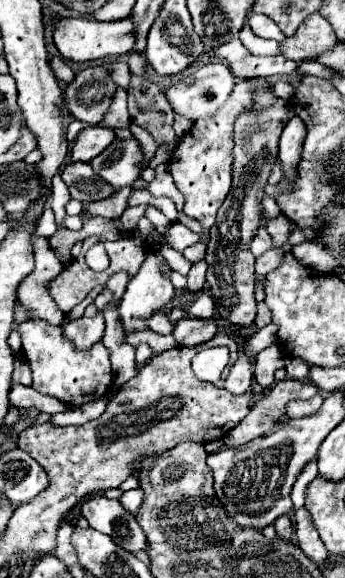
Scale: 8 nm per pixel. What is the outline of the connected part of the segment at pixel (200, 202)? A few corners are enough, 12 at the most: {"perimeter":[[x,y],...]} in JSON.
{"perimeter":[[241,80],[229,100],[199,118],[169,158],[192,217],[215,224],[233,180],[233,124],[253,106],[253,86]]}

